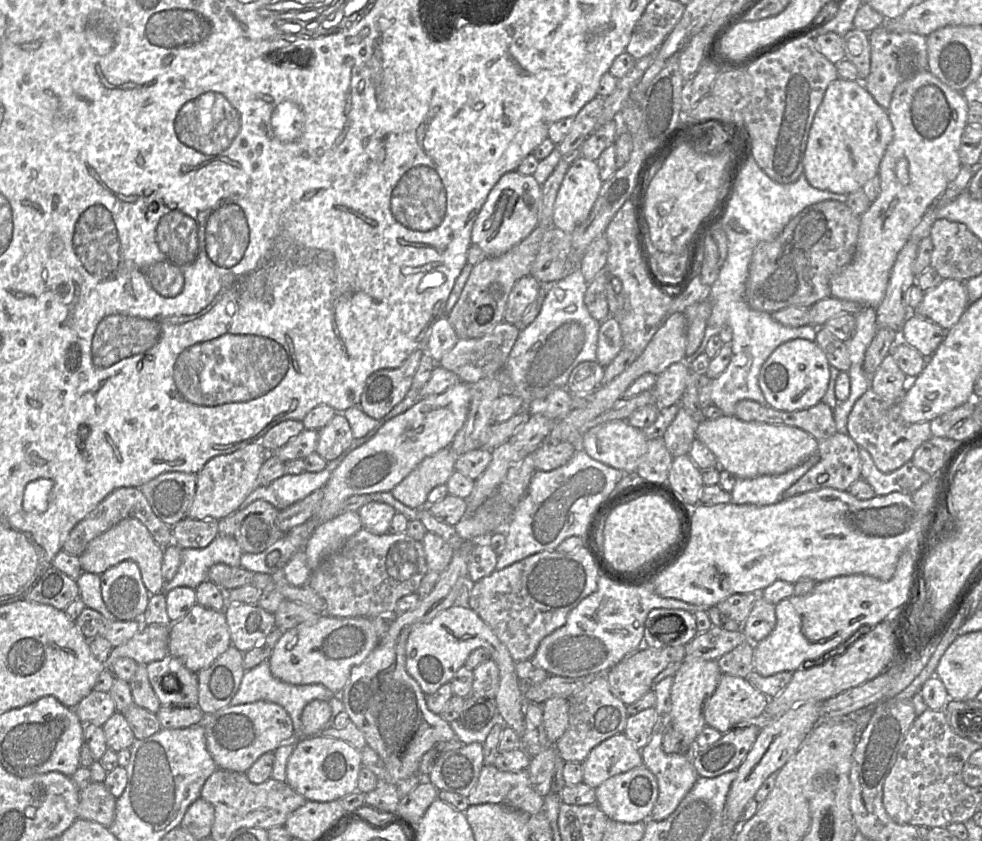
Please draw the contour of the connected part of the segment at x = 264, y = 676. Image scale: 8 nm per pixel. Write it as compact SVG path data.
M264 661L256 667L246 670L240 687L236 695L231 700L230 705L236 706L261 700L276 703L286 710L292 720L294 729L294 739L292 741L295 742L296 740L304 738L302 735L301 715L304 707L312 700L328 701L332 711L331 717L328 721L328 728L333 726L335 717L340 712L345 711L340 696L335 695L331 690L321 684L293 685L275 678L270 671L268 661Z

